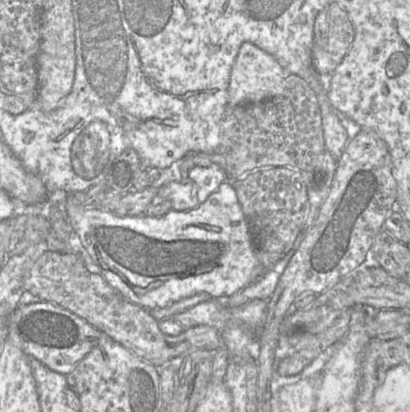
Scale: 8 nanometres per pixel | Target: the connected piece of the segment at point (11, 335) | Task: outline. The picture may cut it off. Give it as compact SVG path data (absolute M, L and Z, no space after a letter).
M26 295L26 299L10 314L7 339L29 357L66 376L92 350L103 332L64 308L31 299L32 297Z

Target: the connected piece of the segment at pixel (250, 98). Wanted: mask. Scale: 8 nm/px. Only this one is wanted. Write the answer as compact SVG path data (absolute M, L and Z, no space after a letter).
M250 42L241 44L230 72L228 106L255 103L280 92L286 71L266 51Z

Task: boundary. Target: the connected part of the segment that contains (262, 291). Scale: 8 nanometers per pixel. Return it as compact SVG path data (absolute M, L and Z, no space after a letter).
M301 232L297 236L292 249L284 257L282 257L272 267L271 270L264 273L258 280L248 285L247 287L237 292L236 294L228 298L219 299L219 300L224 305L230 308L240 307L256 299L268 300L272 296L281 275L283 274L291 257L296 252L296 250L299 248L302 240L304 239L304 236L305 236L305 233Z

